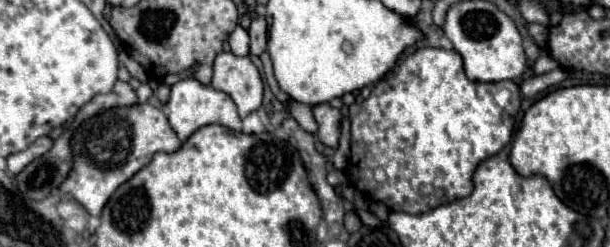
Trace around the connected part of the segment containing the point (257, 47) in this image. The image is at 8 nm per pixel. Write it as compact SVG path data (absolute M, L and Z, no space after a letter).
M257 16L251 22L249 36L251 36L251 54L253 56L261 56L261 52L267 46L267 22L265 22L263 16Z

